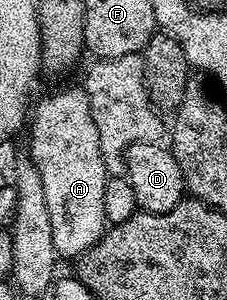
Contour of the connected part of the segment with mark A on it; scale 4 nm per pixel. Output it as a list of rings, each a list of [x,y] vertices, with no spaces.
[[[81,84],[70,85],[67,89],[58,89],[55,93],[50,93],[47,97],[42,97],[38,101],[38,106],[33,106],[32,116],[28,121],[28,130],[30,129],[30,150],[28,156],[33,161],[34,166],[40,171],[40,183],[44,183],[44,196],[48,198],[48,219],[52,219],[52,243],[54,244],[54,252],[59,258],[71,257],[77,259],[90,250],[97,241],[102,238],[108,228],[108,222],[104,215],[104,187],[108,180],[106,164],[100,155],[100,135],[96,131],[96,123],[92,119],[92,111],[90,104],[86,98],[86,90]]]

